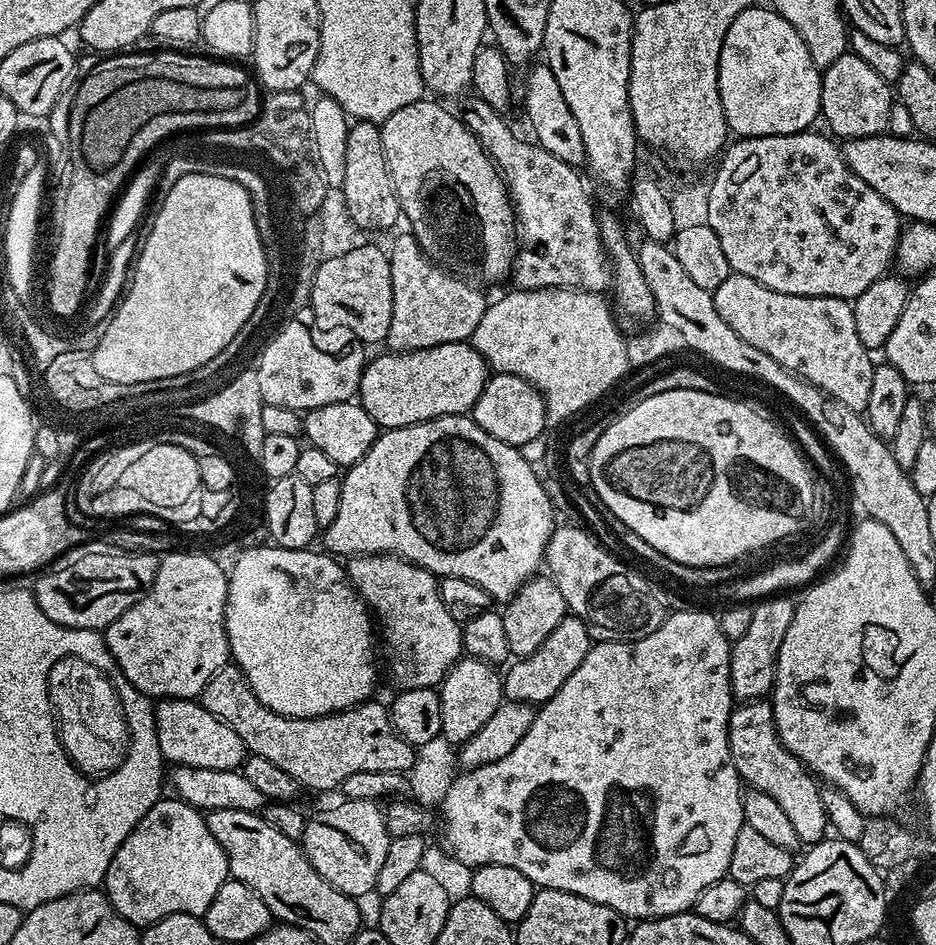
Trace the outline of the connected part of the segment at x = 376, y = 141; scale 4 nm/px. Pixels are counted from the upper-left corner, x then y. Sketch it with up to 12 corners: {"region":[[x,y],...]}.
{"region":[[380,124],[346,138],[345,210],[357,229],[401,219]]}

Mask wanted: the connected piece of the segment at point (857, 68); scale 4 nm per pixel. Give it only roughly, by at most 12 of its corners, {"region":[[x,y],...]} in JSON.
{"region":[[851,50],[820,78],[833,137],[881,135],[894,92]]}

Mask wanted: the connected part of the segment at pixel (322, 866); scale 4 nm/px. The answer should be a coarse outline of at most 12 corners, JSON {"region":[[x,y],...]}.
{"region":[[377,801],[308,819],[310,866],[342,894],[378,882],[392,837]]}

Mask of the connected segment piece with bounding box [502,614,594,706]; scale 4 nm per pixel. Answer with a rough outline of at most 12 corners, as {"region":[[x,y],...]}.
{"region":[[565,614],[507,665],[504,700],[546,703],[582,666],[593,633]]}

